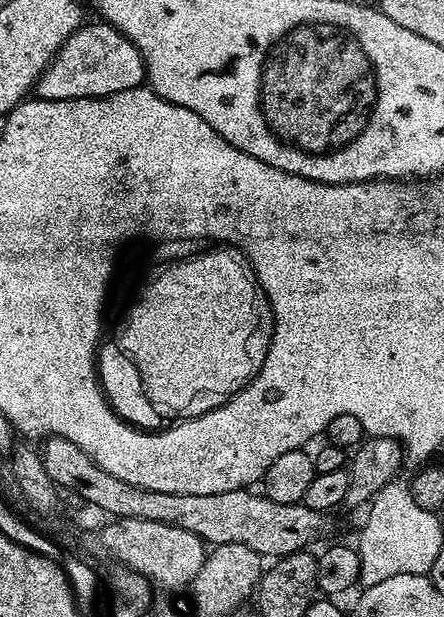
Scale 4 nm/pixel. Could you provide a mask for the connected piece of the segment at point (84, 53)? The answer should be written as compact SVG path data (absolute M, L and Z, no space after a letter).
M84 22L63 42L59 52L52 57L51 63L35 83L33 91L38 98L49 101L96 99L144 86L143 58L137 45L133 45L129 37L108 23L94 22Z

